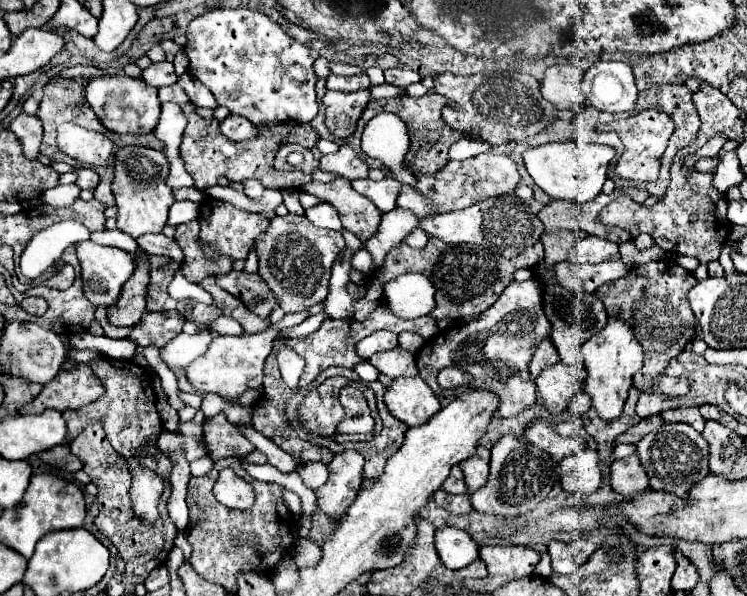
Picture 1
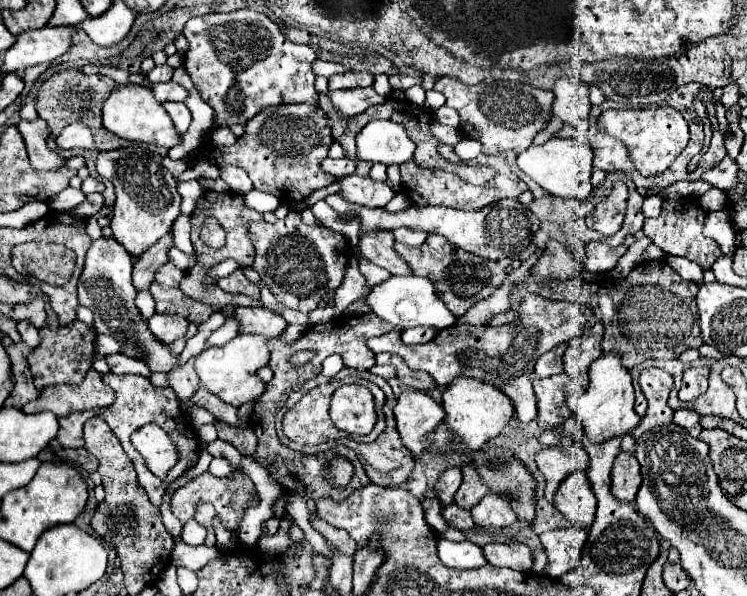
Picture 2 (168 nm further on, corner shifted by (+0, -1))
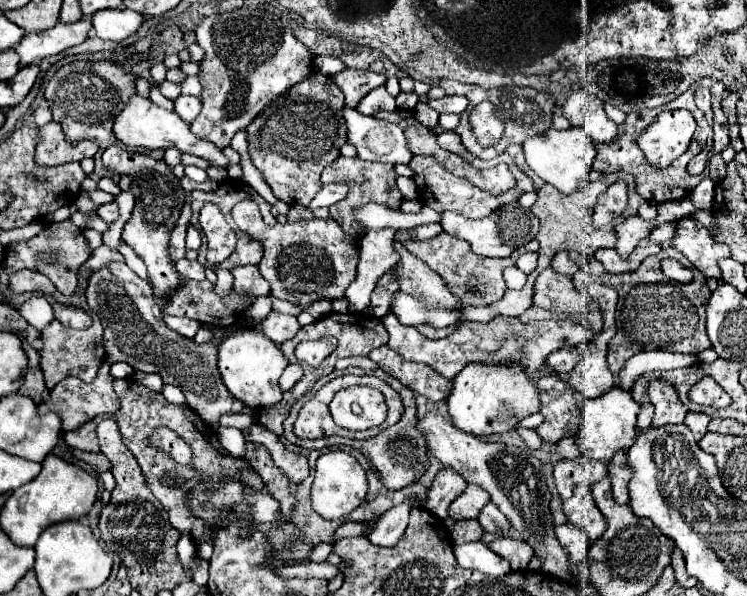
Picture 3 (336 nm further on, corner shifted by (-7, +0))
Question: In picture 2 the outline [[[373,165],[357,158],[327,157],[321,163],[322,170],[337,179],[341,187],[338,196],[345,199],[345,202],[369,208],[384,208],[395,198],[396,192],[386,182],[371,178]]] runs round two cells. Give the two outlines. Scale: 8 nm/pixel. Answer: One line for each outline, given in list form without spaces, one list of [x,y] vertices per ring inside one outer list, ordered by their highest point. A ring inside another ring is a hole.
[[[327,157],[321,163],[322,170],[329,175],[333,175],[336,179],[347,175],[368,177],[373,165],[373,163],[357,160],[357,158],[330,159],[330,157]]]
[[[347,175],[337,179],[340,198],[345,202],[369,208],[384,208],[395,198],[395,189],[386,182],[377,181],[371,176]]]

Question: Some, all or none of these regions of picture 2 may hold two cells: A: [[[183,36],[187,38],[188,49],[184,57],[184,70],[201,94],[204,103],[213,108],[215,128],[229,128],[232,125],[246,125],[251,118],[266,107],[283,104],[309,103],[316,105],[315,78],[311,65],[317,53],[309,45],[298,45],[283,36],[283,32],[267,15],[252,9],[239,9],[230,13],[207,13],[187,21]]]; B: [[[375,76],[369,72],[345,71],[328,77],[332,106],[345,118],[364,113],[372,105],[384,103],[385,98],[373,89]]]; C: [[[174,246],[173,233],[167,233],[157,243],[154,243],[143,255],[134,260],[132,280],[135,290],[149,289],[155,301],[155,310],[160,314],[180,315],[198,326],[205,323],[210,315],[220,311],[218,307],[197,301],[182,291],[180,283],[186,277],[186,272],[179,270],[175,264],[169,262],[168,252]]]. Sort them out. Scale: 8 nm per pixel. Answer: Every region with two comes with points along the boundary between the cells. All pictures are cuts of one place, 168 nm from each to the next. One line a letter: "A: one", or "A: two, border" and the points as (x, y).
A: one
B: two, border (372, 86), (351, 88), (330, 91)
C: two, border (168, 262), (165, 262), (154, 273), (148, 288)

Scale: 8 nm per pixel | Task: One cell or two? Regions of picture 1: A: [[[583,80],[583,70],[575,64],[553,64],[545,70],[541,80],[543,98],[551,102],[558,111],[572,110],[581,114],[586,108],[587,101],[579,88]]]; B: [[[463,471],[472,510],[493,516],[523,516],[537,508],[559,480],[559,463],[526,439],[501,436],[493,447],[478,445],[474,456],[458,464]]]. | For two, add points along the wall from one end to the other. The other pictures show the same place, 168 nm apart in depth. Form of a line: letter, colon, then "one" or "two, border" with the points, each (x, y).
A: one
B: two, border (490, 449), (486, 481), (470, 495)

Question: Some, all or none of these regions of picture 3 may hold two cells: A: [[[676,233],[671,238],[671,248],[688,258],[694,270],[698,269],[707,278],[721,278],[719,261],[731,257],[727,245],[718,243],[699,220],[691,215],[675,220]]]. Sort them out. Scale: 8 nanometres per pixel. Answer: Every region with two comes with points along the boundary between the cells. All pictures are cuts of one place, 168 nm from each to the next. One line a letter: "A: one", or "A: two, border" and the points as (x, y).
A: one

